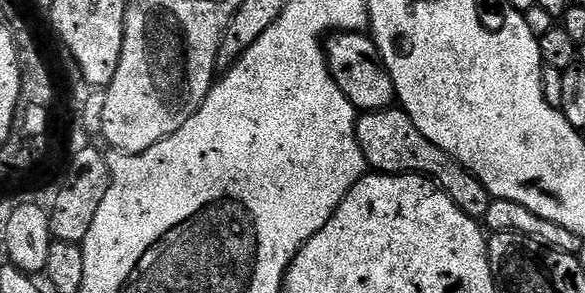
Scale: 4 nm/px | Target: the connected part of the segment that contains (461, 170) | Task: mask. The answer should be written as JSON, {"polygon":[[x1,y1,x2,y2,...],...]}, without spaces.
{"polygon":[[402,107,379,109,376,113,363,113,356,120,355,134,357,143,365,155,368,166,376,173,416,173,419,177,430,177,439,188,444,189,473,220,482,222,489,215,489,207,493,200,491,193,467,168,455,161,448,153,441,151,437,143,429,143,421,131,417,131,417,123,409,119]]}

